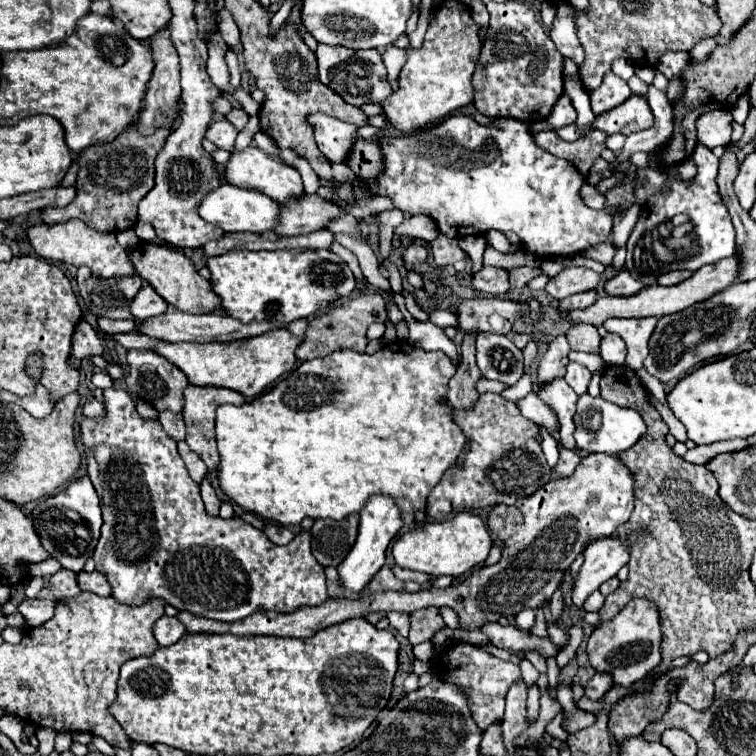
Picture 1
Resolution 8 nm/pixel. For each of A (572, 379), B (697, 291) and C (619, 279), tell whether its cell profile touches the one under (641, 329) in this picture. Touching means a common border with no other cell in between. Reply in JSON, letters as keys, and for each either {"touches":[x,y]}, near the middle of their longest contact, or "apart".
{"A":"apart","B":{"touches":[629,317]},"C":"apart"}

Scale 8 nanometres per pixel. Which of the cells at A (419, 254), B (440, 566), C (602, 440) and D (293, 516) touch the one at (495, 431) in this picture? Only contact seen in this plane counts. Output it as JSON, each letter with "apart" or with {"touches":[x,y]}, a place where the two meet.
{"A":"apart","B":{"touches":[451,516]},"C":"apart","D":{"touches":[437,483]}}

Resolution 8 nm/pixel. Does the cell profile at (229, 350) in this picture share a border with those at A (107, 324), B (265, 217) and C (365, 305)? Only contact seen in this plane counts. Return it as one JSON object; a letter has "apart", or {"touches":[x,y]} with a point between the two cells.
{"A":{"touches":[123,332]},"B":"apart","C":{"touches":[296,349]}}

